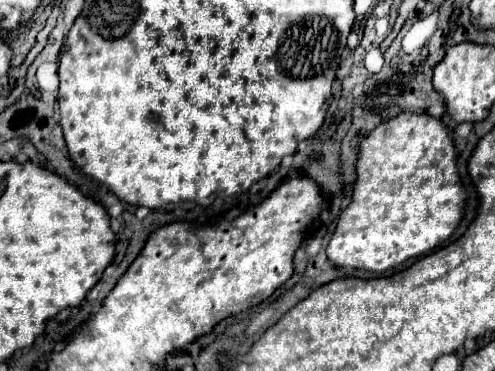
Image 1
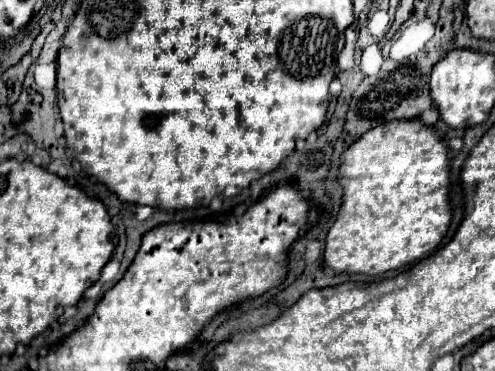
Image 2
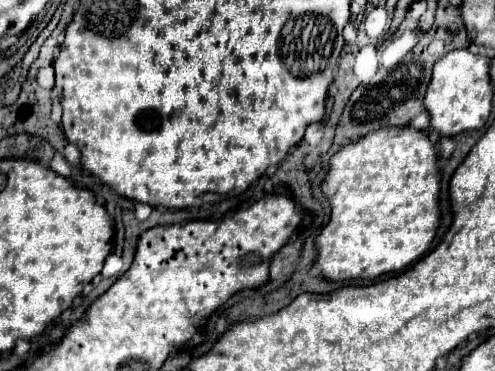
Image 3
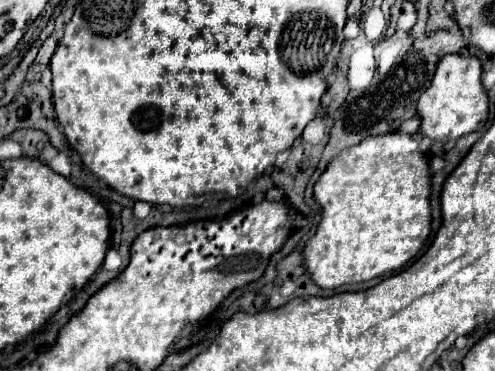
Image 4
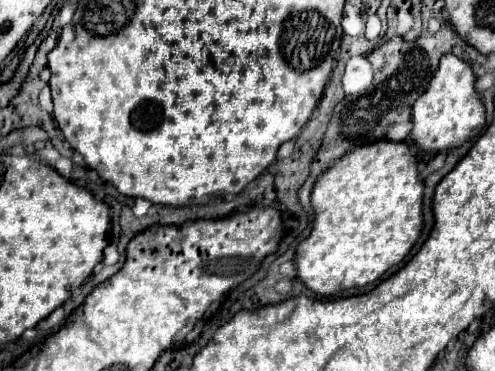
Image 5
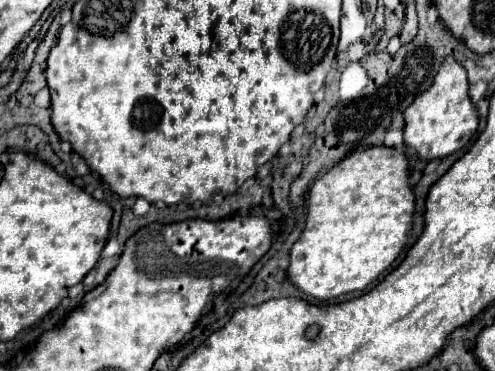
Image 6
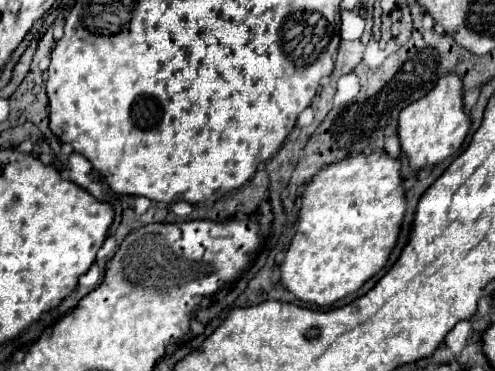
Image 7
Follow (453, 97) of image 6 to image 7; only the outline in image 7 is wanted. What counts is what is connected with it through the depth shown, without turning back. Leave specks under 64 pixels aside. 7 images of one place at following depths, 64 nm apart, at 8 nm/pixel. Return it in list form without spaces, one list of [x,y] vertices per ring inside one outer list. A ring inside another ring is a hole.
[[[446,74],[436,82],[436,86],[426,96],[412,102],[400,112],[398,136],[402,142],[402,152],[408,156],[412,168],[438,164],[460,150],[468,136],[470,126],[472,118],[464,108],[462,78],[460,74]]]

